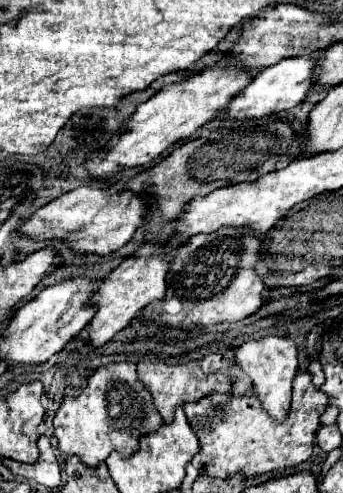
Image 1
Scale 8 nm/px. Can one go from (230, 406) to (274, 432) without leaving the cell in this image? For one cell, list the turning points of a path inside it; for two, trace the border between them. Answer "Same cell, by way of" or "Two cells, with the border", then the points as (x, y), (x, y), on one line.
Same cell, by way of (244, 430)

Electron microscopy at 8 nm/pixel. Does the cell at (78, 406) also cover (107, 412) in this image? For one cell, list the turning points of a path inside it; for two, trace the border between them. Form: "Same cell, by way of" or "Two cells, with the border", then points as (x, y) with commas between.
Same cell, by way of (91, 417)

